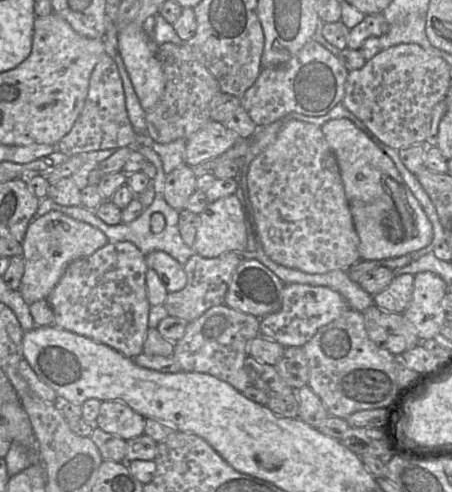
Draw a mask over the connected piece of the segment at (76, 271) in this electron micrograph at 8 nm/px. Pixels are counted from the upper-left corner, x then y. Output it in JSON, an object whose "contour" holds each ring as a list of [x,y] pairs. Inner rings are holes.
{"contour":[[[129,241],[109,242],[92,255],[73,261],[47,298],[54,314],[53,325],[105,344],[123,356],[134,358],[140,355],[149,330],[151,304],[146,288],[148,269],[146,256]]]}

